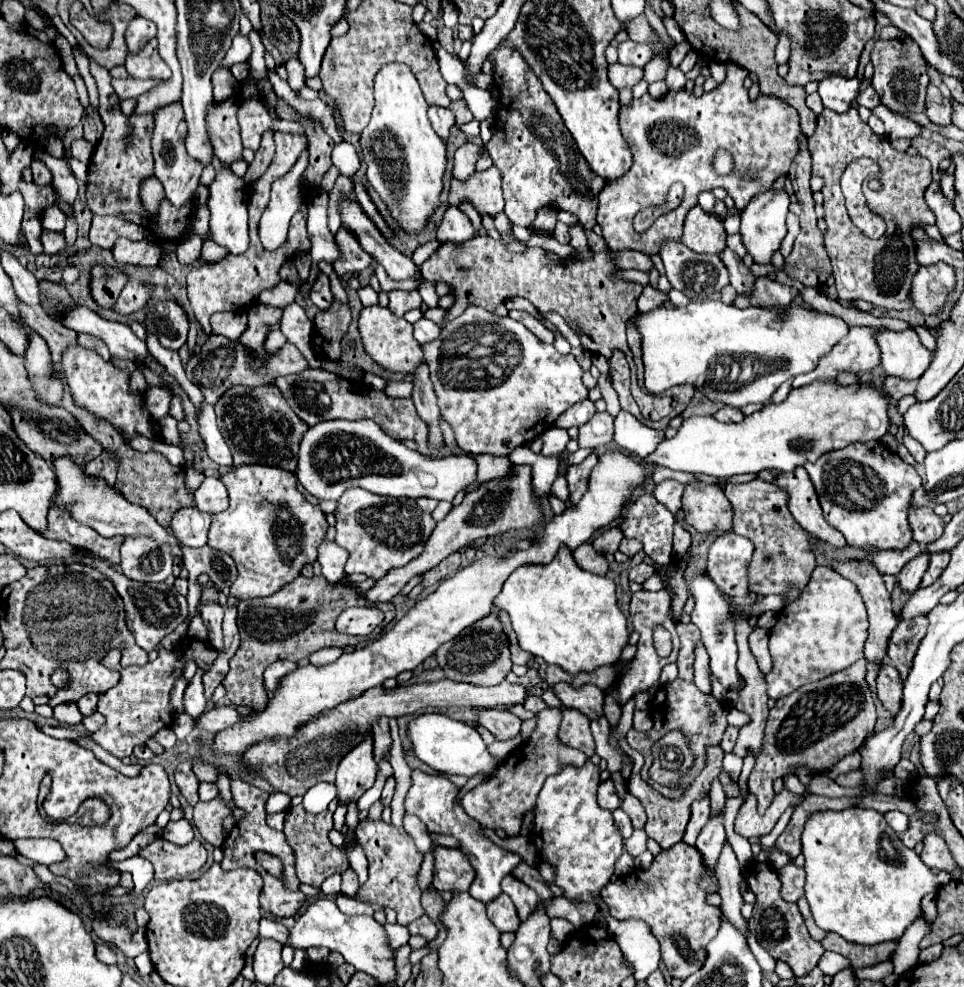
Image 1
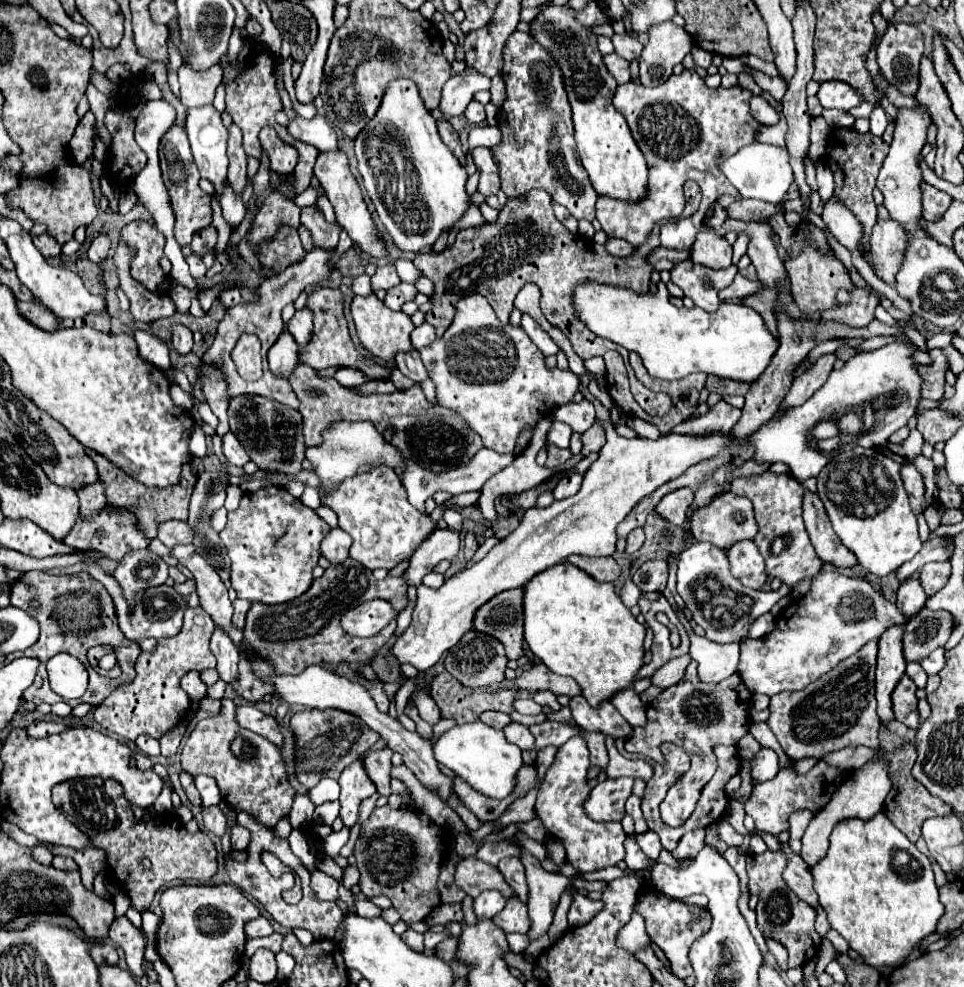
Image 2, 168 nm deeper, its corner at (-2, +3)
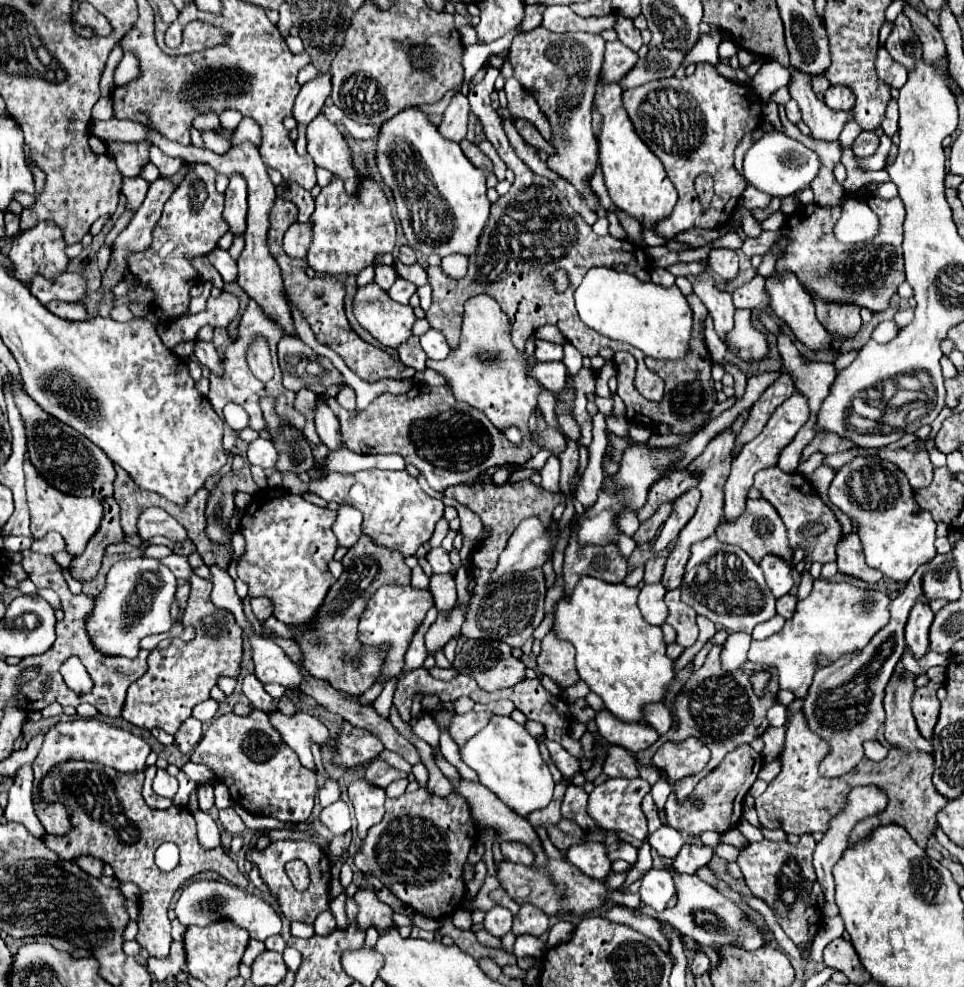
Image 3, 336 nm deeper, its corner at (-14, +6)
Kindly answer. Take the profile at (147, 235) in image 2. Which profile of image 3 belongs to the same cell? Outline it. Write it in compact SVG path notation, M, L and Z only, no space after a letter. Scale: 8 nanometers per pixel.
M186 164L186 174L182 176L174 194L168 198L158 226L154 226L150 248L128 258L130 272L140 280L142 286L154 290L156 306L170 318L176 318L188 310L190 288L198 280L198 272L190 266L190 258L204 256L214 250L218 238L228 232L226 220L222 218L224 194L214 188L214 176L216 170L210 164Z

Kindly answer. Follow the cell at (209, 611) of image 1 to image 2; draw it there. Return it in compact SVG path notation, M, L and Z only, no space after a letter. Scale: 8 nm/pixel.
M216 629L210 641L210 649L214 653L214 657L218 659L218 673L220 679L226 683L234 683L238 679L238 649L232 645L230 637L226 637L222 633L222 629Z

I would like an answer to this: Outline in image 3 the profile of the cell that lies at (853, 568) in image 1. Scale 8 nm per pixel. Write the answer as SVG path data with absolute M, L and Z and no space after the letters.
M898 662L896 670L902 670L902 674L906 674L906 682L894 682L894 676L892 676L892 680L886 686L886 696L884 696L884 710L886 710L884 736L886 736L888 742L892 742L894 746L902 748L904 752L908 752L908 750L926 750L926 752L930 750L932 752L932 744L928 740L924 740L922 734L918 732L914 716L912 716L912 710L910 710L910 700L912 700L912 694L916 690L916 686L914 686L914 678L916 676L912 672L908 672L902 662Z

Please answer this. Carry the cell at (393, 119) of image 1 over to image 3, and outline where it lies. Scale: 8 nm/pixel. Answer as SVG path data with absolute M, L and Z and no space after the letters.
M408 106L398 116L382 124L376 136L376 166L382 182L392 190L396 214L410 248L424 254L438 254L442 258L454 252L464 256L474 254L478 236L490 214L490 202L486 198L486 176L482 170L468 162L456 142L442 140L438 128L418 106Z

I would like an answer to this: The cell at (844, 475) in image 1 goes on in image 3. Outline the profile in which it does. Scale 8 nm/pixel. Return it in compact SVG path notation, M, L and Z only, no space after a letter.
M856 456L838 470L828 496L858 526L866 562L872 568L878 568L884 576L896 582L906 582L920 564L936 556L936 522L928 510L922 510L914 502L914 490L908 478L902 470L896 470L892 462L880 460L878 456Z

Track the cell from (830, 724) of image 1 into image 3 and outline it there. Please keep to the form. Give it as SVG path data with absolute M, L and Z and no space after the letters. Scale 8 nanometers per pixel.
M920 566L910 582L906 582L904 592L892 600L890 604L890 622L870 640L870 644L858 652L840 658L832 666L826 666L814 674L814 682L808 688L806 698L802 700L802 712L806 724L814 734L824 738L830 746L830 752L822 760L822 776L834 778L852 770L862 758L862 742L876 740L878 728L884 724L884 688L894 672L896 662L902 658L906 642L904 642L904 624L908 620L908 612L922 594L922 574L926 566Z

